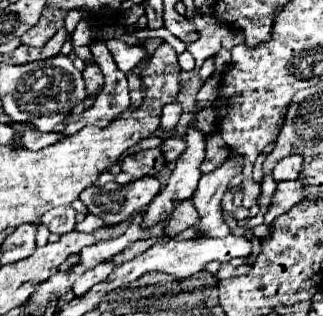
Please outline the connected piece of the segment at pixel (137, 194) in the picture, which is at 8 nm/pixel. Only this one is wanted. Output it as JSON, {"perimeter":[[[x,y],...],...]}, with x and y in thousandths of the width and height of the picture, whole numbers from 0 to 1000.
{"perimeter":[[[440,560],[402,585],[372,585],[359,604],[341,604],[341,579],[322,592],[316,585],[266,592],[266,604],[248,611],[248,636],[266,649],[272,674],[303,680],[328,712],[359,712],[359,706],[378,706],[384,693],[409,687],[421,668],[446,661],[489,617],[489,604],[495,604],[495,573],[483,560]]]}

